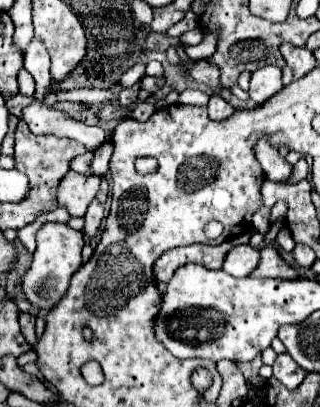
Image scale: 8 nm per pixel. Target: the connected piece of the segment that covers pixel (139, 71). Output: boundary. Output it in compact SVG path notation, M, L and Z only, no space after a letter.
M138 63L132 68L126 70L120 79L119 85L125 89L133 86L135 83L139 82L142 77L145 76L146 64Z

